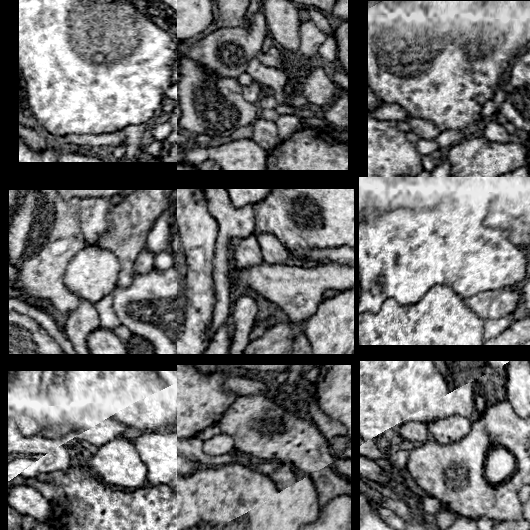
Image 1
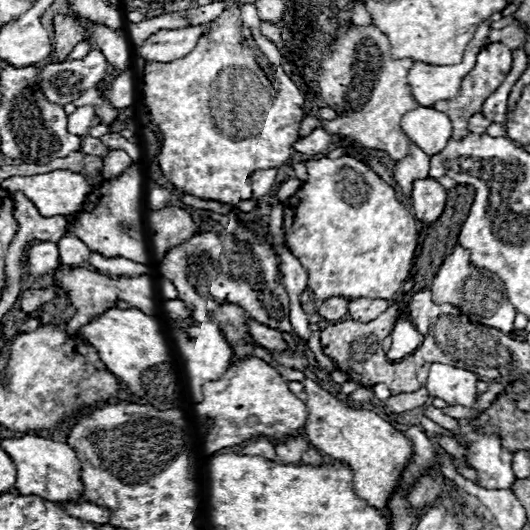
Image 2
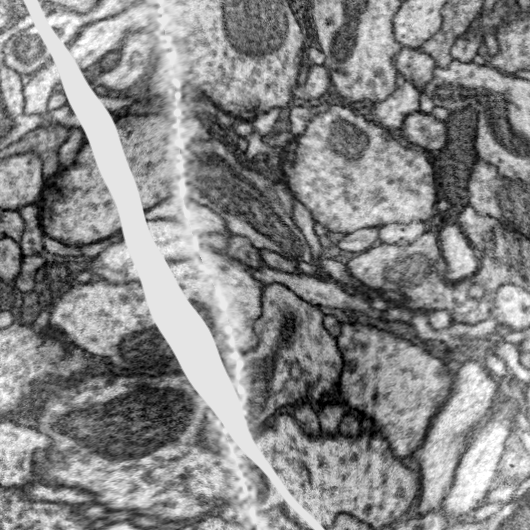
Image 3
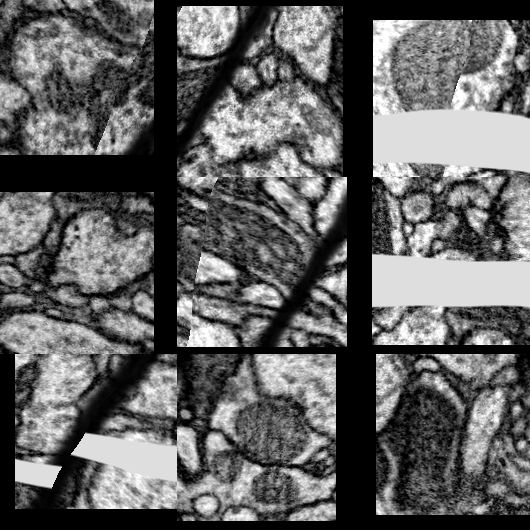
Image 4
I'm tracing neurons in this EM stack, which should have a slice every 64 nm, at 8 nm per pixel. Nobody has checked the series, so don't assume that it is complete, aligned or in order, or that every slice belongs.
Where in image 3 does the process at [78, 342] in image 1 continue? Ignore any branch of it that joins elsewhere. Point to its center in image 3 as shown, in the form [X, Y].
[390, 113]

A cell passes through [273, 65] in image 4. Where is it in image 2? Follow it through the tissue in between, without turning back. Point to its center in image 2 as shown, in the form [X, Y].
[290, 452]

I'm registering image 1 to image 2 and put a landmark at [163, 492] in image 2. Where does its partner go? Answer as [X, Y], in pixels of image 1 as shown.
[440, 82]

